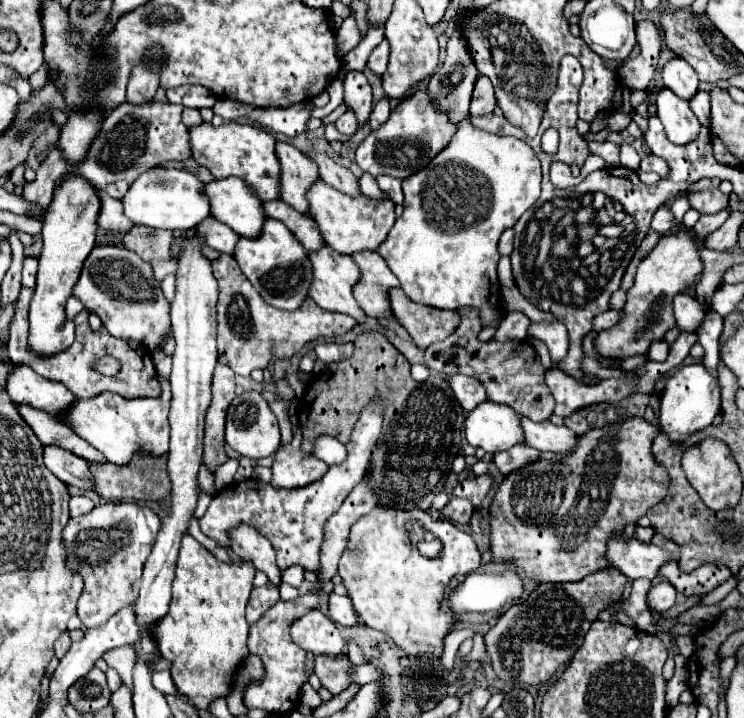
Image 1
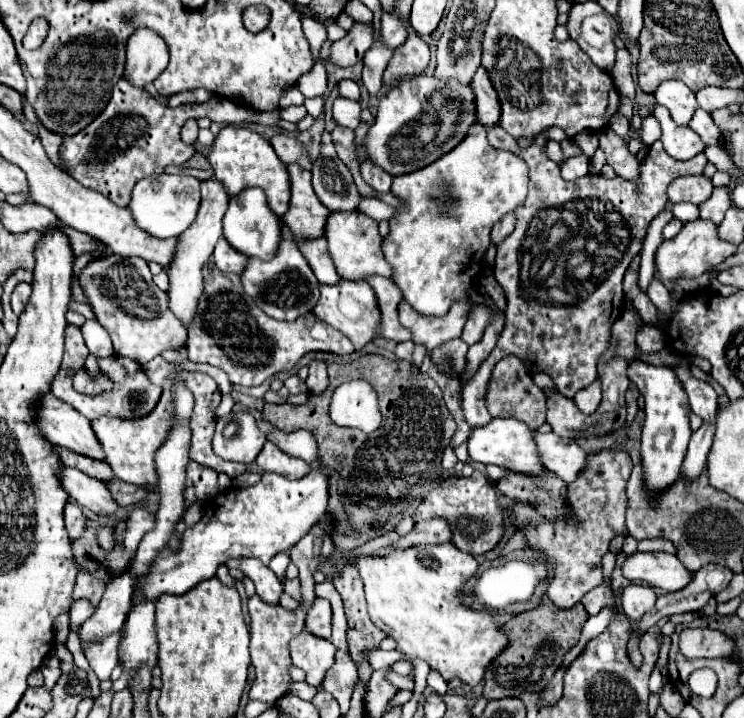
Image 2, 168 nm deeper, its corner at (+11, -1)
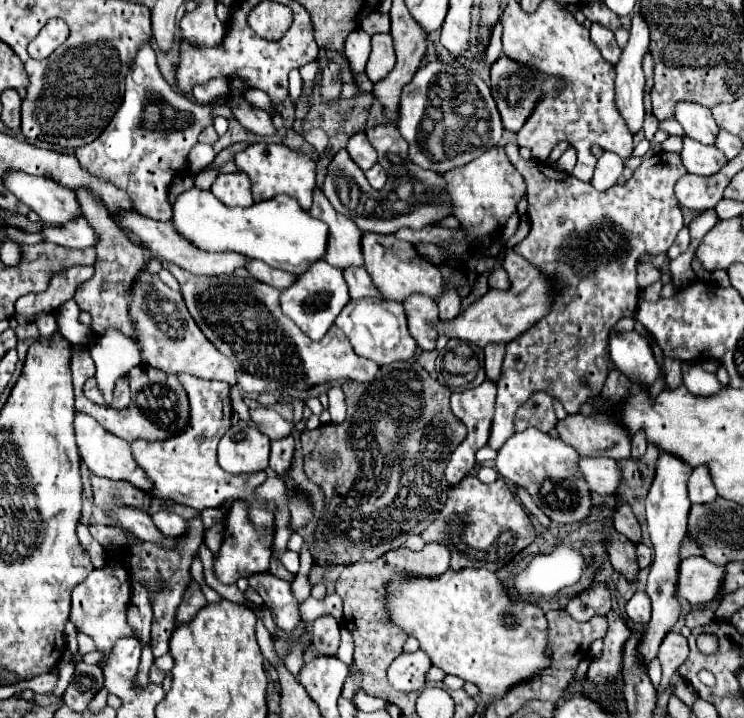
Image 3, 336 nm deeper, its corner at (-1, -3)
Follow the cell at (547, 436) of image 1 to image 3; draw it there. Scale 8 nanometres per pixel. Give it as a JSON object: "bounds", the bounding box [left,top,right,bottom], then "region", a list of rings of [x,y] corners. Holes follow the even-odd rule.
{"bounds":[578,457,620,495],"region":[[[580,457],[578,469],[596,495],[614,495],[620,483],[620,469],[610,457]]]}

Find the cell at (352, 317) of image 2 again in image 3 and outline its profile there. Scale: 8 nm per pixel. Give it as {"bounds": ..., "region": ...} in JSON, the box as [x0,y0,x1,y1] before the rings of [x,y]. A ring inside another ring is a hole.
{"bounds":[334,297,416,365],"region":[[[378,297],[348,301],[348,305],[344,305],[340,315],[336,317],[334,325],[344,331],[344,335],[348,337],[348,341],[352,343],[354,351],[360,357],[372,359],[378,365],[404,361],[404,359],[410,359],[416,353],[416,341],[408,333],[406,313],[404,313],[402,303],[378,299]]]}

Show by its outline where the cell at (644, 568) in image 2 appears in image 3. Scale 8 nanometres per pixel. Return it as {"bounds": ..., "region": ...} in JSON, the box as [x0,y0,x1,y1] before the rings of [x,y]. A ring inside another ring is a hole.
{"bounds":[676,557,724,605],"region":[[[704,557],[682,559],[678,569],[676,595],[688,599],[692,605],[702,605],[718,599],[724,567],[712,565]]]}

